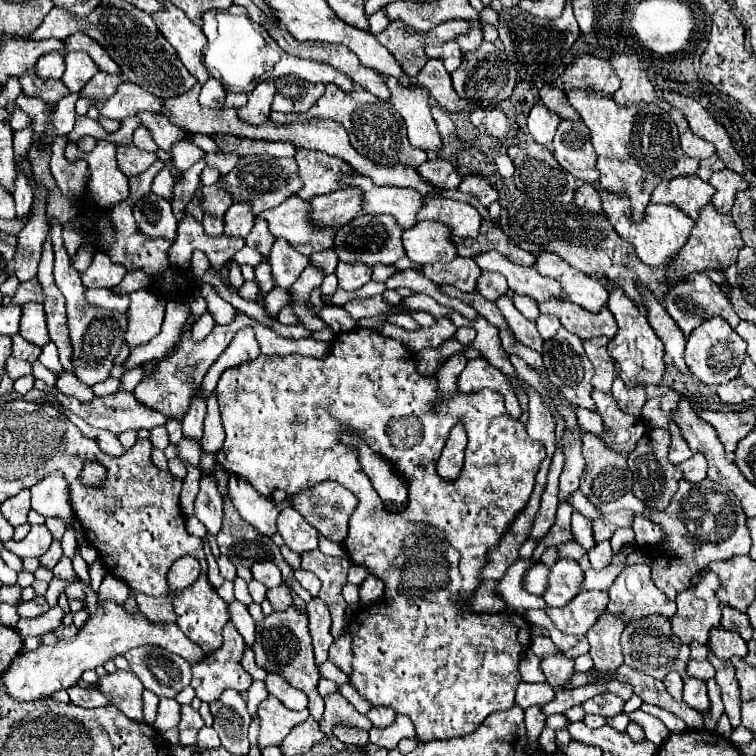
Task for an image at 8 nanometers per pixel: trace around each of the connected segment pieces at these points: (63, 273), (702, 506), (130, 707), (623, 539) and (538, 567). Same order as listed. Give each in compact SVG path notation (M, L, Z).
M62 227L52 229L52 245L54 245L54 279L56 287L62 291L66 297L66 309L68 309L68 329L70 329L70 339L74 347L74 369L78 373L78 379L86 385L96 385L100 381L106 381L110 377L110 371L114 367L114 359L118 357L122 345L124 345L124 335L128 327L128 313L112 313L110 317L102 315L102 307L94 307L86 301L86 287L82 285L82 275L72 267L72 259L64 249L62 241Z
M708 477L698 483L680 479L680 487L668 509L654 513L650 521L658 523L666 533L666 541L660 547L666 555L658 555L654 559L652 581L668 599L676 599L680 591L688 589L690 577L706 569L708 563L730 559L734 555L748 555L752 547L750 529L738 497Z
M116 671L98 679L98 691L110 697L110 703L122 709L122 713L134 721L144 721L142 713L142 683L130 671Z
M616 529L616 533L614 533L614 537L610 539L610 543L612 543L614 553L622 553L624 549L632 547L636 541L634 541L632 529Z
M536 563L524 577L526 591L542 597L548 587L548 575L550 575L550 567L546 567L544 563Z

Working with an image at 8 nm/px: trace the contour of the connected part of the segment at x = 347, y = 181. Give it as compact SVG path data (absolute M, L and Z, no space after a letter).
M352 171L340 173L340 185L362 191L362 211L370 215L392 215L402 229L410 229L416 223L418 205L422 205L422 195L414 189L402 187L378 187L368 177Z

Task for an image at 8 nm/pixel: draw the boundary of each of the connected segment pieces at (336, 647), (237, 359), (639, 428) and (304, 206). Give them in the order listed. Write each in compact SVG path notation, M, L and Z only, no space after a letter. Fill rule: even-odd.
M346 631L342 637L338 637L338 641L332 643L330 651L328 651L328 659L342 669L348 677L352 675L352 637Z
M246 327L244 331L238 331L236 337L232 339L232 343L226 347L226 351L220 355L220 359L208 369L208 373L204 375L204 393L210 395L216 389L216 381L222 375L224 369L240 365L244 361L252 361L258 357L258 343L254 339L254 329Z
M594 391L592 399L596 401L598 413L602 415L606 425L606 433L602 437L606 445L612 445L612 449L618 449L620 453L630 453L636 447L638 439L644 435L646 423L638 417L620 411L618 403L610 393Z
M292 195L292 197L288 197L286 201L282 201L282 203L278 205L278 207L266 209L266 211L262 211L262 213L260 213L260 215L256 215L256 217L264 219L264 221L268 223L268 227L270 227L270 233L272 233L272 235L274 235L276 239L286 239L286 241L290 243L290 247L298 249L298 251L300 251L302 255L310 255L312 251L320 251L320 249L328 249L328 247L332 245L332 237L334 237L334 229L318 229L318 227L310 225L310 221L308 221L308 217L306 217L308 209L310 209L310 203L308 203L308 201L302 201L300 197Z

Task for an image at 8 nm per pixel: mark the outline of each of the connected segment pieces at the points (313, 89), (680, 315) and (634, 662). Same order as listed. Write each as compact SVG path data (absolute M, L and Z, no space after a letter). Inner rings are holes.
M286 75L274 81L276 83L276 97L272 103L274 111L282 113L304 113L308 111L322 95L324 85L322 83L306 83L294 75Z
M696 271L692 275L688 275L688 279L674 283L664 297L664 307L670 313L670 317L676 321L676 325L684 331L684 335L690 335L698 325L702 325L706 319L710 319L714 315L724 317L730 323L730 327L736 327L740 321L732 309L732 303L724 297L720 287L702 271Z
M648 617L634 621L634 625L628 625L622 633L622 651L624 651L624 663L640 673L646 673L654 679L664 679L670 671L682 673L686 667L688 647L684 647L670 629L670 621L664 617Z

